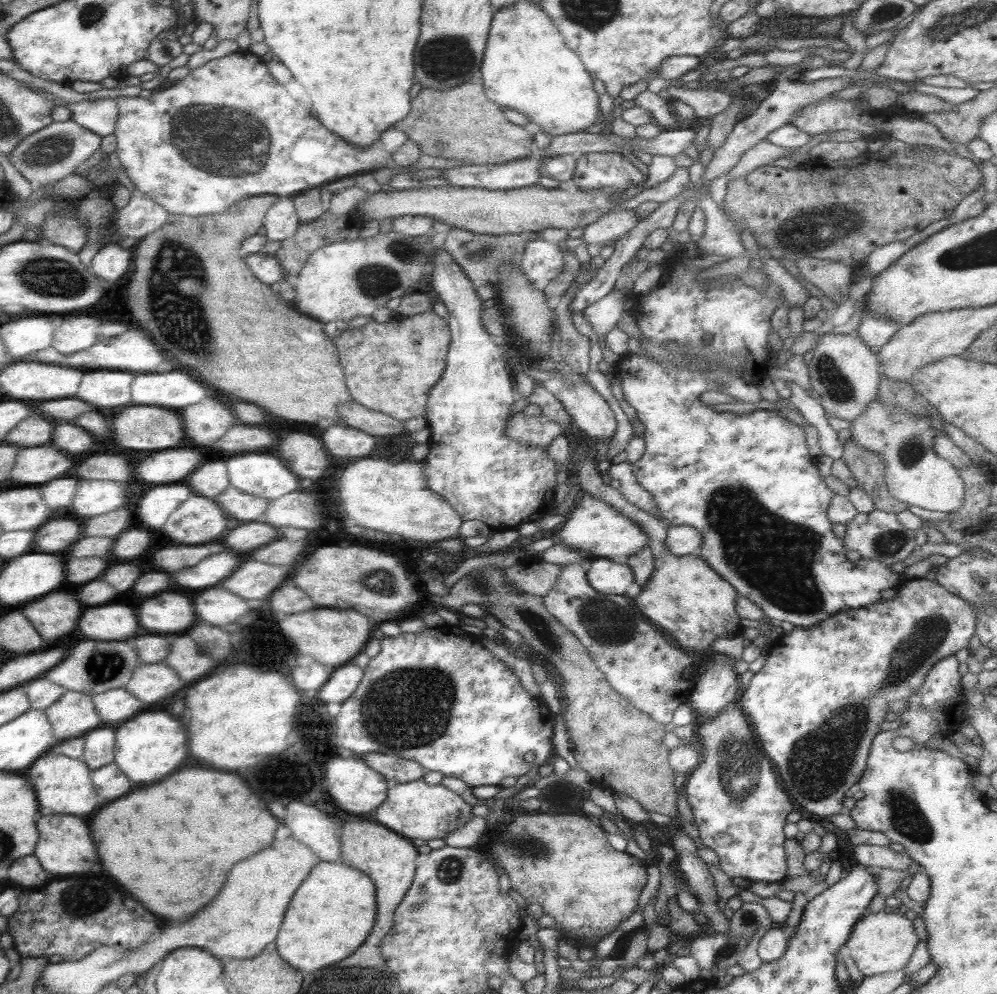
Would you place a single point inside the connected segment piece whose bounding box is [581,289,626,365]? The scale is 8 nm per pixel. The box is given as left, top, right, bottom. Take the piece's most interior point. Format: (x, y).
(603, 315)

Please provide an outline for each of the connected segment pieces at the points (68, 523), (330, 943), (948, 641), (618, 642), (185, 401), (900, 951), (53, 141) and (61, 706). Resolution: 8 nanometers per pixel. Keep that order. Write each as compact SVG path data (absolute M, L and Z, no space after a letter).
M51 518L33 531L33 544L39 552L59 552L81 536L81 520Z
M319 861L292 895L275 948L289 966L310 973L349 956L371 931L374 915L374 884L365 874L341 862Z
M924 578L905 579L895 586L895 598L893 599L871 602L858 609L841 610L835 616L829 616L829 618L821 620L815 626L794 627L788 634L781 635L773 642L767 650L763 666L759 671L753 673L737 704L741 708L741 712L743 712L743 716L753 728L762 753L771 762L771 766L775 768L780 784L797 809L804 810L811 818L828 818L833 814L839 814L844 811L841 801L845 797L845 791L852 784L857 783L861 773L863 773L871 741L881 731L880 724L885 720L886 711L888 710L887 702L907 699L909 695L913 695L919 689L929 667L935 665L935 662L939 661L939 659L955 654L961 648L967 649L969 639L973 636L975 628L975 616L977 616L977 609L971 603L961 599L961 597L957 597L955 594L951 594L935 581Z
M588 561L581 564L559 565L559 574L551 588L542 596L545 610L561 626L575 635L579 644L587 649L589 658L603 673L604 680L617 694L654 721L665 725L670 722L673 710L688 701L697 680L698 658L679 650L659 628L649 624L631 602L630 595L601 594L595 592L586 580Z
M181 372L135 374L131 382L131 404L184 408L204 400L209 388Z
M884 910L876 914L865 912L853 925L843 951L853 959L857 970L867 976L905 968L918 942L911 920L903 914Z
M68 119L63 122L51 122L47 126L21 139L15 149L9 153L9 163L28 183L35 182L39 186L53 184L73 169L85 162L92 152L100 147L101 136L85 130L83 126Z
M64 691L43 713L51 725L51 735L59 740L83 736L101 724L88 692Z

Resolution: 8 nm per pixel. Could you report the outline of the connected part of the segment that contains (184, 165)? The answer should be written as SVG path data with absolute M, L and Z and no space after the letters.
M239 50L222 58L208 60L199 68L189 71L183 78L173 82L173 84L164 84L156 88L151 92L148 99L139 96L117 96L113 99L117 103L117 120L115 120L112 136L115 136L116 148L114 151L122 170L133 183L135 190L145 195L145 197L149 197L155 204L163 207L167 214L175 216L203 217L205 215L223 213L235 201L245 197L257 195L289 197L289 195L301 194L315 188L321 188L327 183L343 178L343 176L354 176L383 168L385 163L387 163L387 159L389 159L389 155L391 155L381 147L379 140L373 142L367 148L357 148L357 146L351 146L349 142L343 142L337 134L331 134L329 130L319 124L317 118L312 116L309 118L307 116L307 108L299 108L297 102L285 94L285 88L271 78L262 58L253 55L247 50Z

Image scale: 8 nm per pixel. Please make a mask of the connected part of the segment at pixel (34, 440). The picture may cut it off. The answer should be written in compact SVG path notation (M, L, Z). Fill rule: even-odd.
M27 416L5 436L1 444L17 448L37 446L37 444L47 444L51 440L54 424L41 416Z

